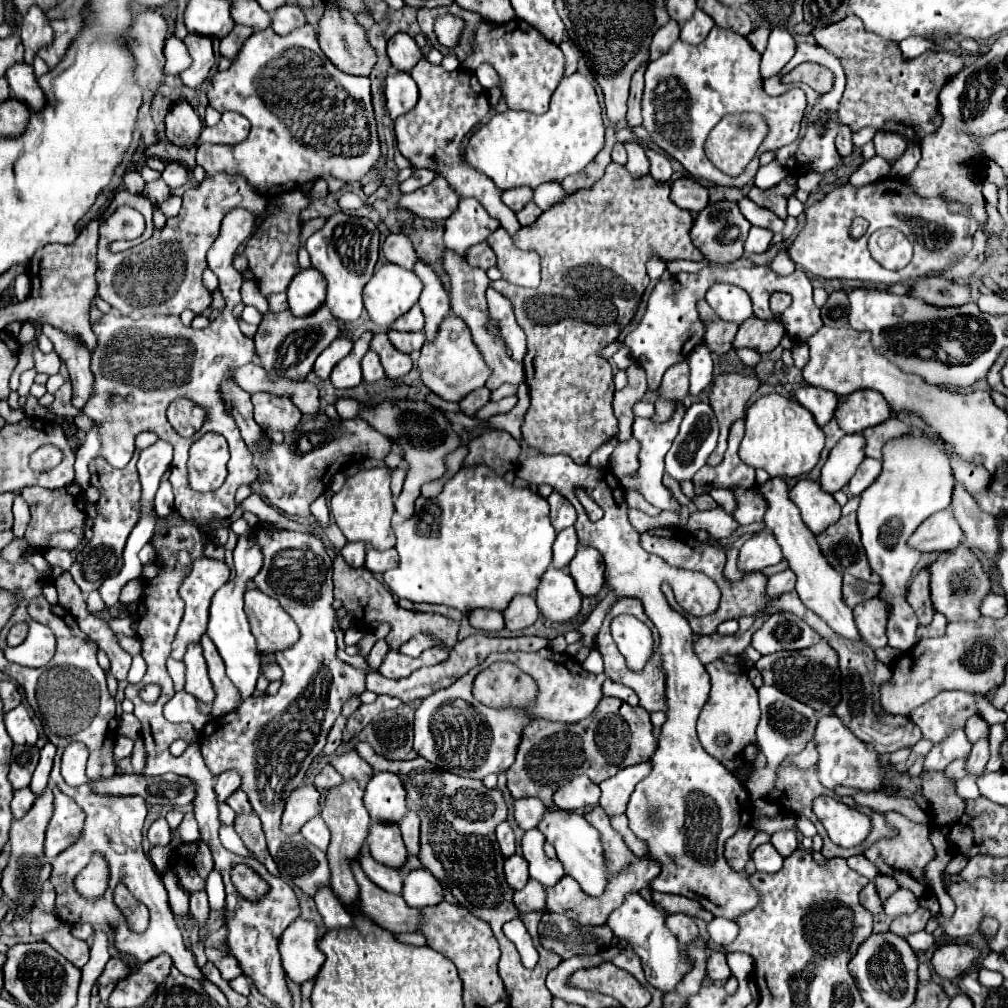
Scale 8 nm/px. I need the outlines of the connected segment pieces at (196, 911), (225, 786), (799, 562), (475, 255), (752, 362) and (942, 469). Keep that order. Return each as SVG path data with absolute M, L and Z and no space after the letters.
M193 891L191 895L191 913L197 917L199 923L207 921L209 915L209 903L207 903L207 893L205 891Z
M225 771L217 777L217 785L215 785L215 791L217 791L217 801L223 803L231 793L235 793L241 785L241 777L235 773L235 771Z
M773 477L763 485L755 485L753 489L757 493L763 493L763 499L767 501L767 513L765 513L763 521L765 521L765 527L775 535L777 543L781 545L783 557L789 561L789 567L797 575L795 591L799 593L799 599L809 609L813 609L813 613L817 613L821 619L825 619L825 623L835 633L839 633L851 641L861 641L861 635L853 623L853 613L841 595L841 573L833 571L833 567L829 567L827 559L821 555L821 547L819 547L815 535L805 527L805 523L801 521L801 515L797 511L797 505L789 499L789 487L787 487L785 479Z
M481 243L481 245L475 245L467 251L467 263L471 267L479 267L479 269L488 270L490 267L496 265L495 255L491 257L489 255L489 245L487 243Z
M739 349L737 353L739 353L741 361L743 361L747 367L755 367L755 365L761 361L761 355L759 355L757 351L753 351L753 349Z
M909 435L909 439L889 439L883 455L881 475L861 493L857 523L867 551L871 569L881 575L881 597L891 603L891 617L887 623L889 645L897 649L911 649L915 645L915 631L919 627L915 611L905 601L907 581L919 561L919 551L907 545L907 539L929 515L949 507L955 487L951 457L953 449L939 435L937 441L929 435Z

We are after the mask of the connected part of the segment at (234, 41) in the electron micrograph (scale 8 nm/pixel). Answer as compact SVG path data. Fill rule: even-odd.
M235 25L233 27L233 31L227 35L227 37L223 37L221 39L221 55L223 57L227 57L227 59L235 59L235 55L237 55L237 51L241 49L241 43L245 43L245 39L249 37L253 33L253 29L251 27L245 27L245 25Z

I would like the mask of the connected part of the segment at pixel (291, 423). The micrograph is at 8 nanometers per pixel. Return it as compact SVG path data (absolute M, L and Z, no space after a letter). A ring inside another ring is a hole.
M256 393L251 396L251 401L254 406L254 419L261 429L265 429L265 433L289 433L301 421L301 411L289 397Z

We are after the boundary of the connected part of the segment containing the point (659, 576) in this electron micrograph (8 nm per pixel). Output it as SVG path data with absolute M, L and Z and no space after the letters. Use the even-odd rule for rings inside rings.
M539 453L521 461L521 467L517 467L515 473L527 483L551 485L553 491L561 493L573 503L579 515L575 523L579 545L595 547L603 555L607 587L615 589L617 595L641 599L647 617L655 623L661 635L659 649L663 655L663 671L667 675L667 721L661 727L659 747L651 757L653 771L637 783L625 811L629 829L639 839L649 843L651 857L661 863L661 873L651 883L651 889L661 893L679 893L683 885L715 903L719 907L719 915L735 919L737 915L753 909L759 903L759 897L747 879L749 873L737 873L727 865L723 857L723 845L731 835L751 823L753 807L745 785L733 777L715 757L711 757L697 739L697 717L709 699L711 689L709 673L693 653L693 631L687 619L667 605L659 589L661 583L669 583L677 603L689 615L703 617L717 609L719 587L707 575L669 567L661 557L649 555L641 547L639 533L627 519L623 485L615 479L611 469L601 471L589 465L577 465L569 455ZM579 487L585 487L587 495L603 509L603 517L597 523L587 517L583 505L579 503L575 495L575 489Z

